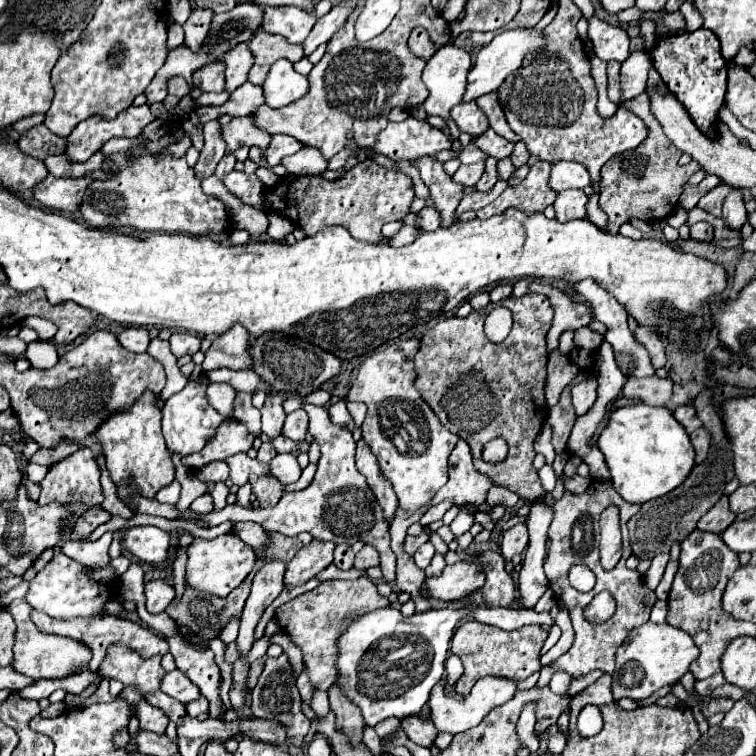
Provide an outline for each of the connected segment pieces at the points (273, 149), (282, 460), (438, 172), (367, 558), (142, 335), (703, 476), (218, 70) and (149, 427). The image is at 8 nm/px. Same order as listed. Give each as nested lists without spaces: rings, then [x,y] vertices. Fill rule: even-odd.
[[[275,134],[275,136],[271,136],[271,142],[269,142],[267,150],[265,150],[265,156],[267,156],[269,166],[273,168],[273,166],[279,164],[281,158],[285,158],[285,156],[289,156],[289,154],[295,154],[295,152],[299,152],[301,148],[303,148],[301,142],[297,142],[295,138],[285,136],[285,134]]]
[[[277,454],[269,462],[269,474],[275,476],[281,484],[291,484],[291,482],[299,480],[301,468],[299,468],[295,456],[291,456],[291,454]]]
[[[431,156],[415,160],[421,170],[421,178],[431,192],[431,200],[441,214],[441,228],[449,228],[455,224],[455,208],[463,198],[463,186],[453,182],[451,176],[445,174],[443,164]]]
[[[363,546],[357,554],[355,554],[355,568],[359,570],[367,570],[373,566],[379,566],[379,552],[373,546]]]
[[[125,328],[121,334],[117,334],[117,340],[123,348],[129,352],[145,352],[149,346],[149,332],[147,328]]]
[[[703,392],[695,400],[695,410],[697,410],[703,426],[711,434],[709,458],[703,464],[695,466],[691,470],[691,474],[687,476],[687,480],[683,484],[679,484],[675,490],[671,490],[671,494],[665,494],[663,498],[655,498],[651,502],[645,502],[641,506],[641,510],[629,520],[627,528],[629,528],[631,548],[633,548],[633,554],[641,560],[655,558],[657,554],[669,552],[669,548],[675,540],[683,542],[697,528],[699,518],[721,498],[727,480],[733,478],[733,452],[731,452],[729,440],[725,436],[719,410],[711,406],[709,392]]]
[[[213,62],[201,70],[194,72],[193,86],[203,92],[223,92],[223,62]]]
[[[145,392],[133,408],[111,416],[95,432],[97,442],[103,446],[107,470],[117,486],[117,494],[127,506],[131,506],[131,496],[135,494],[155,498],[155,494],[161,488],[169,486],[175,478],[175,466],[171,462],[171,454],[165,448],[165,440],[161,434],[161,410],[155,406],[155,402],[157,396]]]

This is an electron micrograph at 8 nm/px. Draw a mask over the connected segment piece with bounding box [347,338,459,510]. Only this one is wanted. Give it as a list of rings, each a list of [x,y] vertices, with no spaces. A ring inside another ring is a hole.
[[[407,338],[387,346],[385,350],[377,350],[361,364],[347,394],[347,400],[365,402],[369,408],[361,424],[363,438],[379,458],[381,470],[391,480],[403,510],[425,506],[439,486],[447,482],[447,458],[459,440],[439,424],[439,418],[415,388],[413,358],[419,346],[419,338]]]

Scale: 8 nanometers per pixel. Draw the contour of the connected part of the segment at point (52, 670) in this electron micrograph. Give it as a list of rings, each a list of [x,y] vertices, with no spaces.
[[[13,600],[13,604],[7,610],[15,618],[15,624],[17,624],[17,634],[15,634],[15,644],[13,644],[13,662],[11,662],[11,666],[17,672],[37,680],[37,678],[65,678],[73,672],[81,672],[87,668],[87,662],[91,660],[91,650],[87,650],[87,646],[71,638],[41,632],[31,622],[29,614],[33,608],[25,600]]]

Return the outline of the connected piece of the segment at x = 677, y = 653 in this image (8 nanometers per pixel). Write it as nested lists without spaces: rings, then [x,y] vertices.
[[[645,622],[643,626],[631,630],[631,634],[617,648],[611,692],[617,702],[621,698],[633,698],[633,700],[649,698],[655,690],[667,684],[675,684],[685,672],[689,672],[689,664],[697,656],[699,656],[697,646],[683,630],[673,628],[669,624]]]

